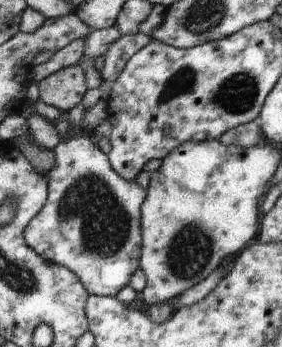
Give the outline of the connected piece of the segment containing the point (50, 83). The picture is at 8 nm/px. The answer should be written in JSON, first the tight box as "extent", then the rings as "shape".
{"extent":[39,66,87,112],"shape":[[[70,66],[39,81],[39,99],[62,112],[69,112],[83,101],[87,87],[82,67]]]}

